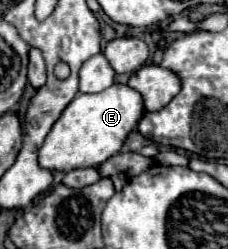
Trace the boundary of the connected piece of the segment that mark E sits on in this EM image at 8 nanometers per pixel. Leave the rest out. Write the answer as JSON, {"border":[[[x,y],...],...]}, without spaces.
{"border":[[[113,84],[111,88],[97,92],[97,94],[77,94],[69,106],[63,110],[59,120],[53,124],[51,132],[47,134],[41,150],[39,150],[39,166],[45,170],[59,170],[59,172],[71,172],[75,168],[89,168],[89,166],[101,166],[107,158],[115,156],[127,134],[135,128],[139,118],[143,116],[143,100],[137,90],[131,90],[127,84]]]}

